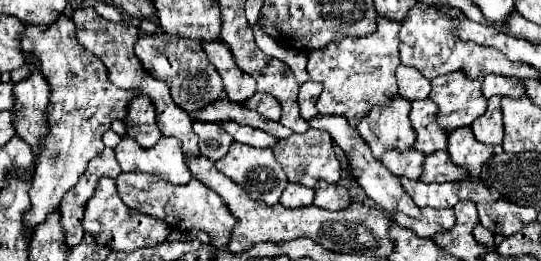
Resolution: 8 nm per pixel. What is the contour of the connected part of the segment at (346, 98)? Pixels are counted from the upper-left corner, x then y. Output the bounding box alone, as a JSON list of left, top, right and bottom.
[307,18,401,128]

